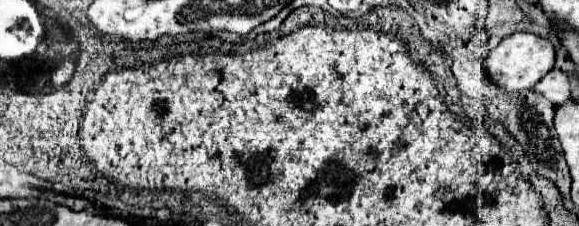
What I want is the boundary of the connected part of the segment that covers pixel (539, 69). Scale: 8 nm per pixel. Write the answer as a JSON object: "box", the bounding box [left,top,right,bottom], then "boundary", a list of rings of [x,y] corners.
{"box":[487,32,555,94],"boundary":[[[517,32],[503,38],[501,44],[495,50],[491,50],[487,58],[487,72],[497,88],[511,94],[511,92],[533,88],[553,68],[553,62],[555,62],[555,50],[549,40],[527,32]]]}

